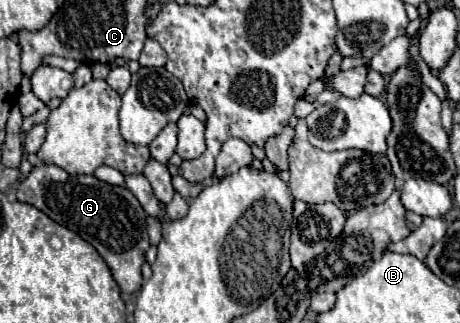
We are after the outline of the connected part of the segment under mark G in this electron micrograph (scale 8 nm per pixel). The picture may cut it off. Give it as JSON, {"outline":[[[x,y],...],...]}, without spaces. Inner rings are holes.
{"outline":[[[56,165],[34,167],[32,173],[18,187],[18,201],[34,205],[52,221],[72,229],[88,241],[112,271],[124,295],[136,293],[142,285],[140,267],[148,245],[146,213],[138,199],[126,187],[112,187],[92,175],[70,175]]]}

